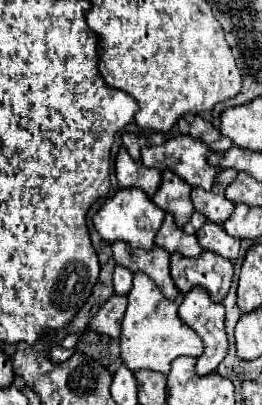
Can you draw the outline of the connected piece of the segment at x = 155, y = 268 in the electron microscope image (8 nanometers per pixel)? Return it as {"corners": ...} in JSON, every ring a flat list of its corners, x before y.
{"corners":[[124,241,112,243,114,259,118,265,130,269,130,271,144,271,148,277,158,285,158,289,164,293,166,299,174,299,178,295,178,289,174,287,170,279,170,253,162,247,154,247,152,251,132,249]]}

